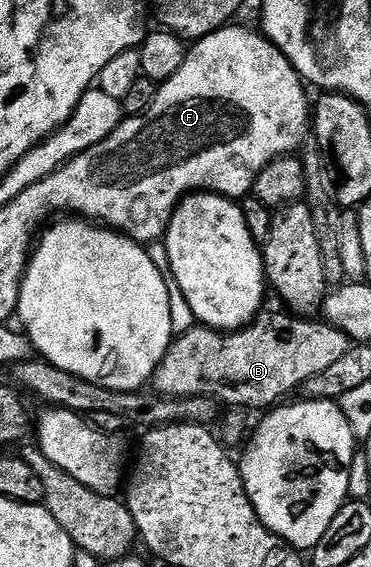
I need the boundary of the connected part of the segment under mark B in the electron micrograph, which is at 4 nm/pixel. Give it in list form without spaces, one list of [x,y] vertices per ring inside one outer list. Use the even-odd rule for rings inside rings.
[[[287,312],[266,313],[235,331],[208,329],[208,337],[195,337],[192,333],[184,333],[180,337],[179,334],[152,376],[151,388],[162,397],[214,397],[225,406],[232,405],[228,407],[249,405],[252,409],[267,410],[283,402],[287,393],[295,394],[306,380],[324,373],[352,346],[349,336],[326,321],[303,319]]]

